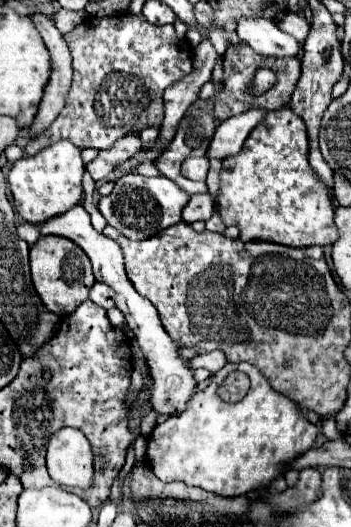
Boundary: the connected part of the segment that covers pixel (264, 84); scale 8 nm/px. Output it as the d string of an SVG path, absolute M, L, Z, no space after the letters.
M259 69L249 89L253 95L261 95L261 93L268 91L273 83L275 83L275 75L267 69Z

